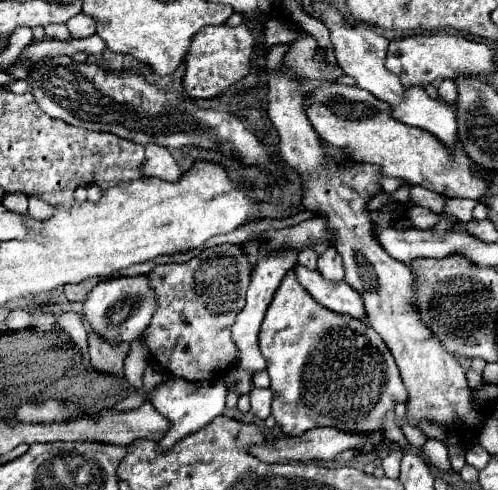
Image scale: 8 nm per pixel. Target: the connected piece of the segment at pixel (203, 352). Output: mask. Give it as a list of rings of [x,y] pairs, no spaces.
[[[223,244],[203,250],[199,256],[185,264],[161,264],[149,272],[149,286],[157,296],[157,310],[143,334],[143,342],[151,360],[165,372],[181,376],[189,382],[217,380],[235,360],[237,348],[231,338],[231,326],[237,312],[245,306],[245,292],[249,286],[249,260],[239,244]]]

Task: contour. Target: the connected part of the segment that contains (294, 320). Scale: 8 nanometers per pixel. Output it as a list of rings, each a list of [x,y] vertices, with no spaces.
[[[293,270],[283,278],[273,296],[271,308],[265,314],[259,332],[259,348],[267,360],[267,372],[271,376],[273,418],[283,434],[295,436],[315,426],[333,426],[343,432],[367,436],[363,448],[357,450],[359,454],[369,454],[391,446],[391,440],[383,434],[383,420],[385,414],[395,408],[395,404],[405,404],[409,400],[409,392],[389,348],[373,328],[369,328],[367,338],[367,324],[363,320],[347,314],[335,314],[317,304],[295,280]]]

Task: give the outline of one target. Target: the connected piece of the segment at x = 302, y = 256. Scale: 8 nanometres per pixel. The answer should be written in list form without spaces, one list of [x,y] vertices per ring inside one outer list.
[[[311,246],[305,248],[305,250],[301,250],[299,256],[297,256],[297,262],[299,262],[301,266],[309,268],[309,270],[317,270],[317,254],[315,254],[315,250],[313,250]]]

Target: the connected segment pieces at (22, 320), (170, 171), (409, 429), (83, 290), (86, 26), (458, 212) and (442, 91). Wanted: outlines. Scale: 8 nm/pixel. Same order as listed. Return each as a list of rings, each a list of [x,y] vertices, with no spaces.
[[[13,310],[11,314],[9,314],[9,318],[7,318],[7,330],[9,332],[15,332],[15,330],[23,330],[25,326],[29,326],[29,322],[31,322],[31,316],[29,316],[29,312],[25,312],[25,310]]]
[[[149,144],[149,146],[145,146],[143,174],[149,178],[161,178],[161,180],[173,182],[173,180],[181,178],[181,168],[177,166],[173,154],[167,148]]]
[[[401,424],[401,430],[410,444],[417,448],[421,448],[428,439],[418,427],[410,424]]]
[[[75,284],[75,286],[69,286],[67,288],[67,298],[69,300],[75,300],[75,302],[83,302],[87,292],[89,292],[89,284]]]
[[[77,14],[67,22],[69,32],[73,38],[89,38],[95,34],[95,20],[85,14]]]
[[[449,198],[449,200],[447,200],[447,204],[445,204],[445,208],[443,208],[443,212],[445,212],[445,214],[449,214],[449,216],[459,218],[461,222],[469,222],[469,220],[473,220],[471,210],[475,208],[475,204],[477,204],[477,202],[473,202],[473,200]]]
[[[443,80],[437,88],[437,94],[447,102],[447,104],[453,104],[455,98],[457,98],[457,86],[453,80]]]

